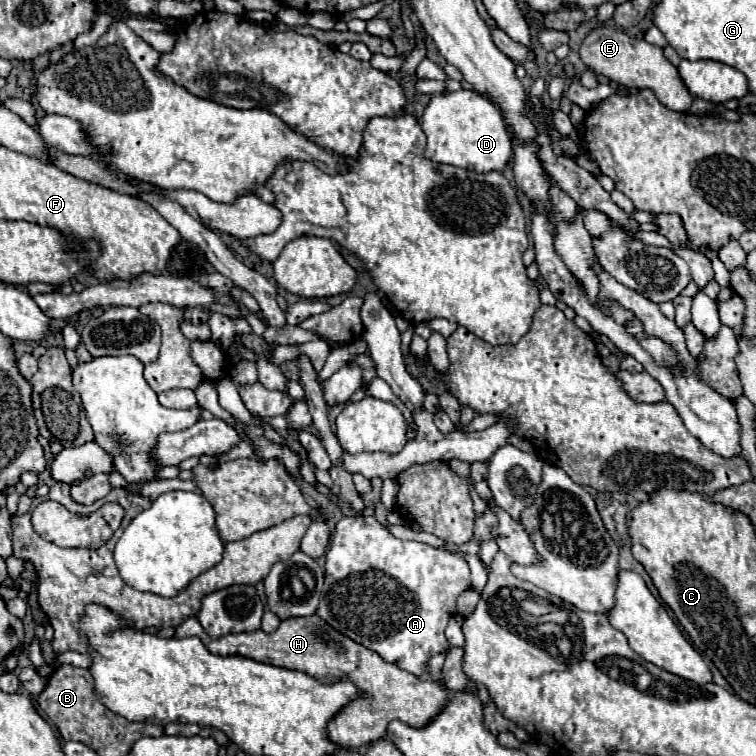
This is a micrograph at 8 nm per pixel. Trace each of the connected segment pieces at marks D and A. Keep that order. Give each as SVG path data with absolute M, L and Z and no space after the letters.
M473 90L433 96L421 116L421 128L427 136L425 156L439 164L451 164L457 168L487 174L491 170L501 172L513 156L511 138L505 130L505 122L499 110Z
M373 516L341 518L337 522L337 536L335 532L331 534L331 542L325 552L325 584L317 614L337 632L377 652L385 662L397 664L415 676L425 676L429 674L429 658L445 652L447 620L455 612L457 596L467 588L471 588L469 566L461 556L429 544L399 540Z

